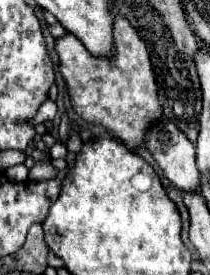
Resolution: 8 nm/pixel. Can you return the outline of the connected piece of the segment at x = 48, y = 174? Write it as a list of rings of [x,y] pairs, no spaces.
[[[50,161],[36,162],[30,170],[29,179],[33,181],[42,181],[57,178],[59,171],[55,169]]]

